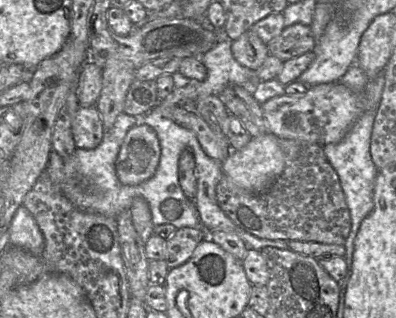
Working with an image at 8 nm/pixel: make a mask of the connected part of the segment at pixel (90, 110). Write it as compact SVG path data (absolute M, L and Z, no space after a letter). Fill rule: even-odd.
M80 106L72 121L72 134L77 148L94 149L99 146L104 126L96 106Z

